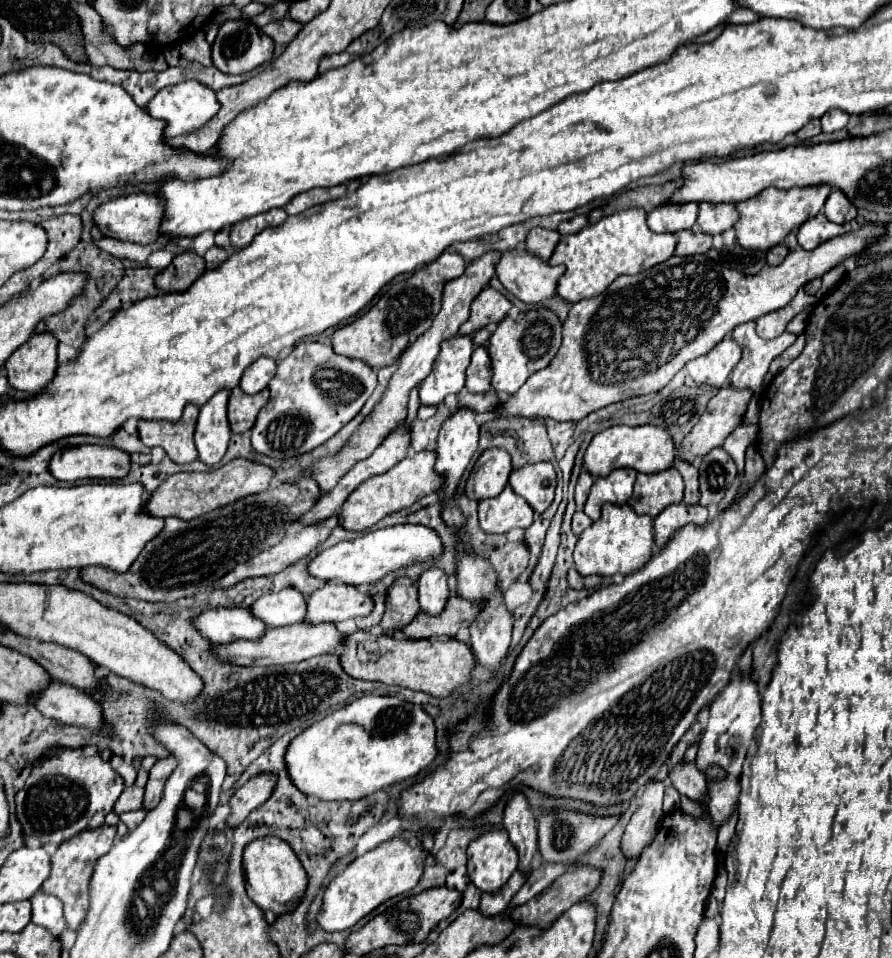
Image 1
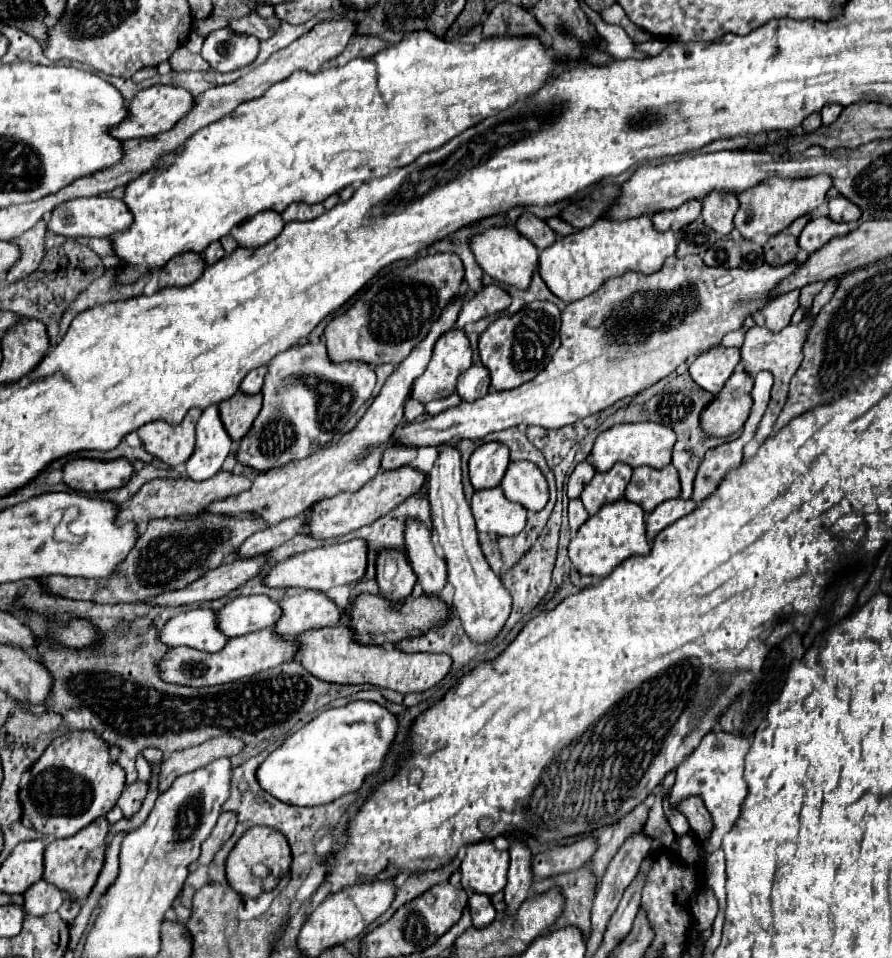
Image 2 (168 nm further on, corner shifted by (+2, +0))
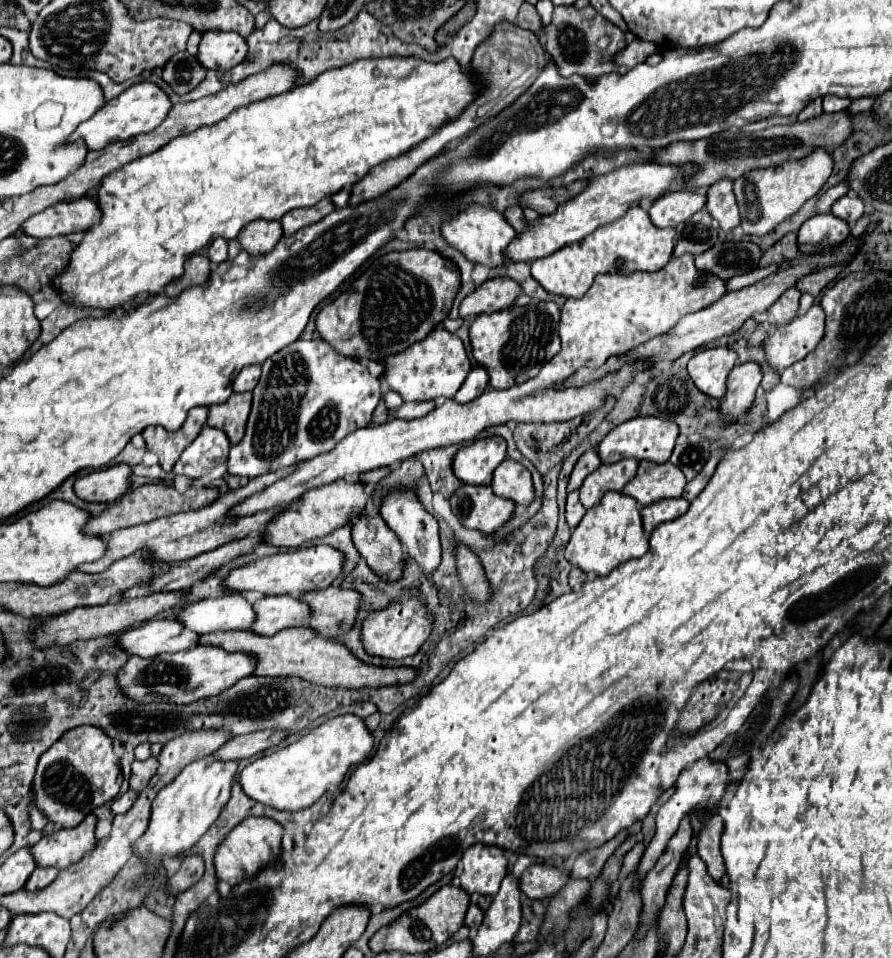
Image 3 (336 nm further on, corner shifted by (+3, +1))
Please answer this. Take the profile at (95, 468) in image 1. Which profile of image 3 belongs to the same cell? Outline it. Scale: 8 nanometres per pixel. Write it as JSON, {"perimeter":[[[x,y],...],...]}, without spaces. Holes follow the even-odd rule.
{"perimeter":[[[113,465],[75,481],[75,495],[89,503],[111,503],[121,499],[131,487],[131,467]]]}

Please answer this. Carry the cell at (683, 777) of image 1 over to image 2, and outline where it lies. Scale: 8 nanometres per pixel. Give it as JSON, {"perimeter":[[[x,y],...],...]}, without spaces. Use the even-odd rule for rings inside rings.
{"perimeter":[[[690,796],[682,802],[678,802],[678,810],[688,818],[690,828],[694,830],[698,840],[704,840],[708,836],[708,832],[712,830],[712,822],[710,822],[710,814],[708,814],[704,802],[700,800],[700,796]]]}

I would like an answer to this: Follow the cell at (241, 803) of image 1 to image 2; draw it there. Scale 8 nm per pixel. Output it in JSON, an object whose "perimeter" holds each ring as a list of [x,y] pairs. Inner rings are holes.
{"perimeter":[[[222,810],[220,812],[220,818],[218,818],[218,824],[214,826],[214,830],[212,830],[212,834],[208,836],[208,840],[202,844],[202,854],[200,854],[200,858],[192,864],[192,868],[194,866],[198,866],[198,864],[210,864],[210,860],[214,858],[214,854],[222,848],[222,844],[232,836],[232,832],[234,832],[234,828],[236,828],[236,816],[234,816],[234,812],[226,812],[226,810]]]}

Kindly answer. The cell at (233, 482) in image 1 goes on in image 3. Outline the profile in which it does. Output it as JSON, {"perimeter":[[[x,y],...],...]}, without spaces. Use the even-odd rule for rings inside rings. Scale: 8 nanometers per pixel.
{"perimeter":[[[143,485],[127,495],[123,495],[119,501],[109,503],[107,509],[103,513],[99,513],[97,517],[91,517],[85,525],[85,533],[89,535],[97,535],[97,537],[107,537],[111,531],[115,529],[123,529],[123,527],[131,527],[131,525],[139,525],[139,523],[149,523],[153,519],[159,517],[169,517],[173,513],[183,513],[183,511],[197,511],[205,505],[211,505],[211,501],[215,501],[219,497],[217,489],[189,489],[187,493],[179,493],[175,487],[167,487],[167,485]]]}

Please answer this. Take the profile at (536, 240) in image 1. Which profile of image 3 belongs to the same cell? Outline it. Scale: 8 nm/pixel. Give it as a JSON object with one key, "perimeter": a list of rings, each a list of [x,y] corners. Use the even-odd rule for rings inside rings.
{"perimeter":[[[511,205],[511,207],[507,207],[505,209],[505,219],[507,219],[507,223],[519,233],[519,231],[523,231],[525,229],[525,225],[527,225],[527,221],[525,221],[525,217],[523,217],[523,209],[519,207],[519,205]]]}

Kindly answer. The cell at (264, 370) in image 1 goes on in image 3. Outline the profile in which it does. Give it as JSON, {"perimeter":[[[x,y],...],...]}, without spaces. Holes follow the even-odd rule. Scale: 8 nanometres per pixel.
{"perimeter":[[[249,365],[245,367],[233,381],[233,391],[235,393],[245,393],[245,391],[253,391],[257,381],[261,375],[261,367],[259,365]]]}

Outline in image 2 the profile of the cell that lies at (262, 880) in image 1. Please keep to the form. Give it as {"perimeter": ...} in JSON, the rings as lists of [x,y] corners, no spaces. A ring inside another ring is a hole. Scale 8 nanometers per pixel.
{"perimeter":[[[256,826],[250,828],[230,852],[226,860],[226,878],[236,892],[250,898],[258,898],[264,892],[272,892],[280,884],[284,874],[288,874],[290,870],[290,864],[292,864],[292,852],[286,838],[274,828]]]}

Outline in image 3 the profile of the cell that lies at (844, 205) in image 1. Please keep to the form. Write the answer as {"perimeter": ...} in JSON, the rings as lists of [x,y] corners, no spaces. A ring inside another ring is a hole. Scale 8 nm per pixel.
{"perimeter":[[[845,195],[845,197],[841,197],[839,201],[833,203],[831,213],[835,217],[847,221],[847,223],[855,223],[863,215],[863,203],[855,195]]]}

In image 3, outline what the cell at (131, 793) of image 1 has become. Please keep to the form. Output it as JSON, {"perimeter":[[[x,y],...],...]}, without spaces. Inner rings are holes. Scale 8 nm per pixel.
{"perimeter":[[[151,755],[147,761],[133,761],[129,787],[135,791],[143,791],[145,783],[149,783],[149,779],[155,771],[157,771],[157,757],[155,755]]]}

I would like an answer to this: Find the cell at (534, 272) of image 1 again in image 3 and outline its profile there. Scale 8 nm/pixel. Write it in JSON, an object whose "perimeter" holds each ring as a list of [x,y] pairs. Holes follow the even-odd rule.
{"perimeter":[[[473,203],[473,205],[467,205],[465,209],[461,209],[457,215],[453,215],[449,221],[445,221],[441,225],[441,235],[451,247],[459,249],[469,261],[483,263],[489,267],[499,267],[505,263],[505,257],[503,257],[505,247],[517,233],[513,231],[513,227],[509,223],[505,223],[505,217],[499,211],[495,211],[489,205]]]}

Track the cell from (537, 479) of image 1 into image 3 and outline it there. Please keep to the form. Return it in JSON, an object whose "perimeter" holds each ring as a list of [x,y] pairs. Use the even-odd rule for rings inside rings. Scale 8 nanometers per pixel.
{"perimeter":[[[503,459],[493,473],[491,481],[493,493],[505,499],[511,499],[517,505],[529,505],[533,499],[533,481],[531,473],[513,459]]]}

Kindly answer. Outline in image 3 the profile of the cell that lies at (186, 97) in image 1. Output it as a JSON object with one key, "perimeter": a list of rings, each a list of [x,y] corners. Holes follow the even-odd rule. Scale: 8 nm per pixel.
{"perimeter":[[[149,81],[135,83],[129,89],[125,89],[121,95],[117,95],[117,99],[107,101],[105,107],[101,107],[101,111],[97,111],[91,119],[83,121],[77,127],[77,131],[69,137],[69,143],[83,139],[89,151],[99,151],[115,141],[125,141],[139,133],[153,131],[167,117],[169,109],[171,109],[169,97],[155,83],[149,83]]]}

